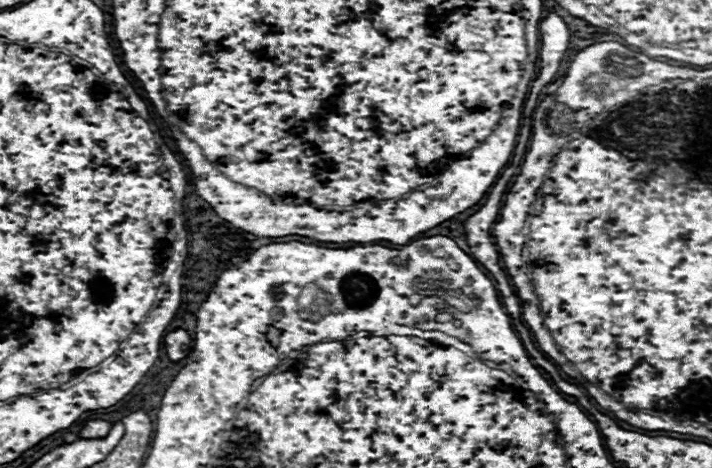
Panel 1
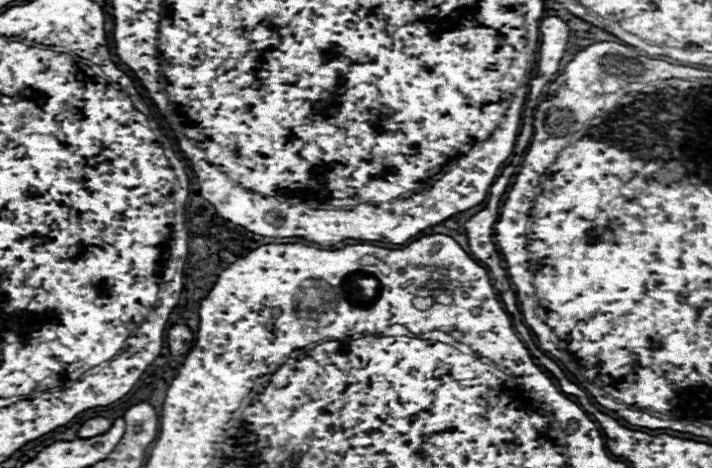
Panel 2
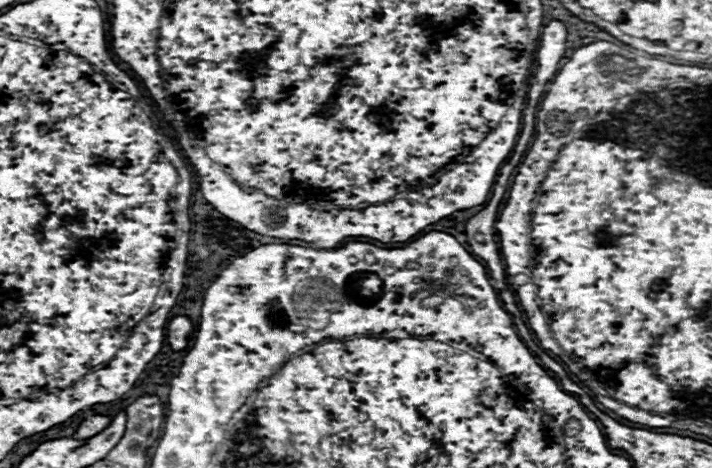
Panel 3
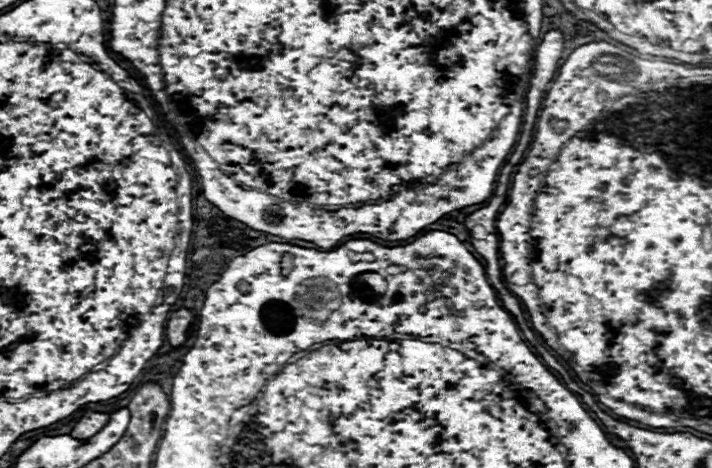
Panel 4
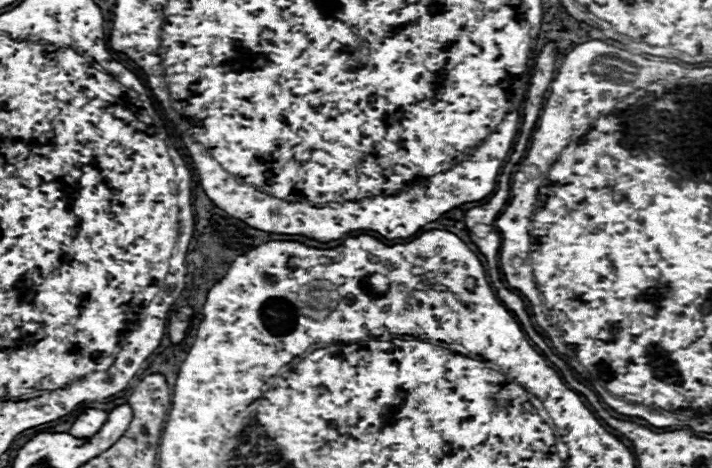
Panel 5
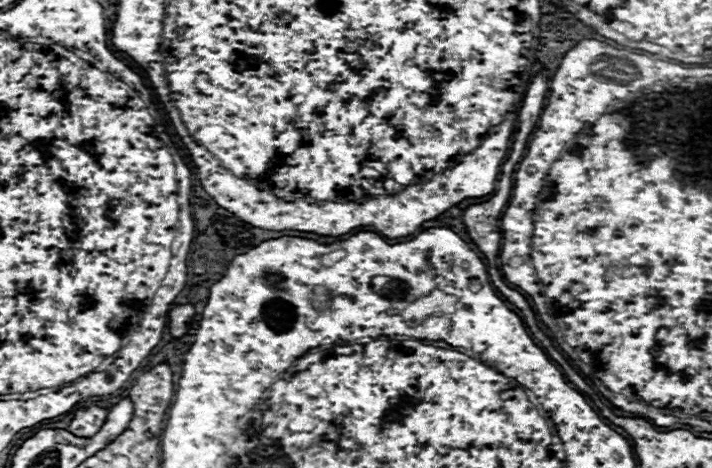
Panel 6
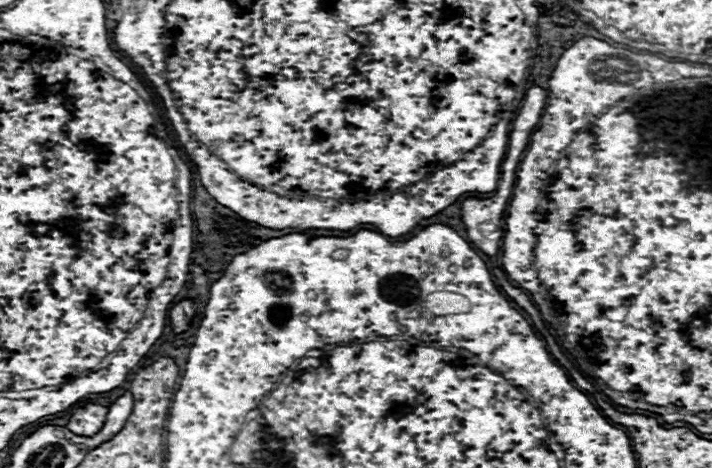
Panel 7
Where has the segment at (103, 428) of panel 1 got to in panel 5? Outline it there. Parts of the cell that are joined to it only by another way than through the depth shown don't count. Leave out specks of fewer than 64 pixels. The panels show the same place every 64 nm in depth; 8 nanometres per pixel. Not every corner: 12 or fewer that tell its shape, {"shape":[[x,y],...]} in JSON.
{"shape":[[88,408],[68,432],[90,438],[102,428],[108,412]]}

